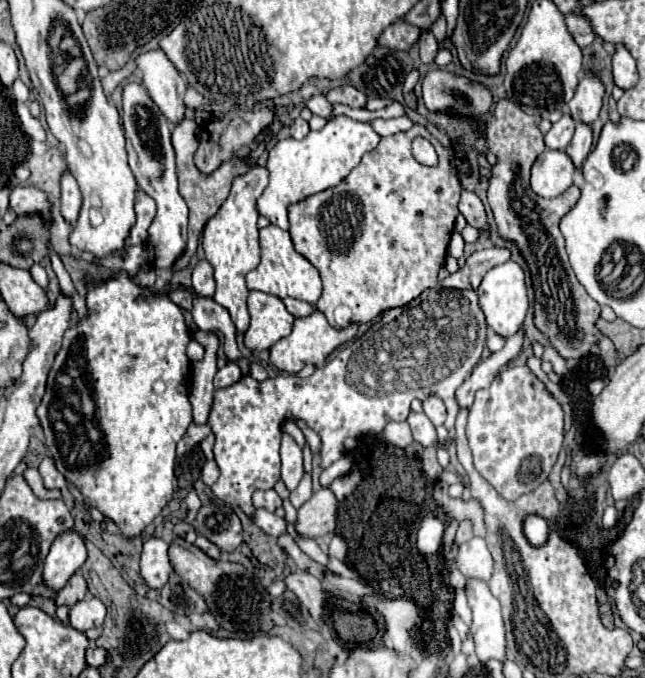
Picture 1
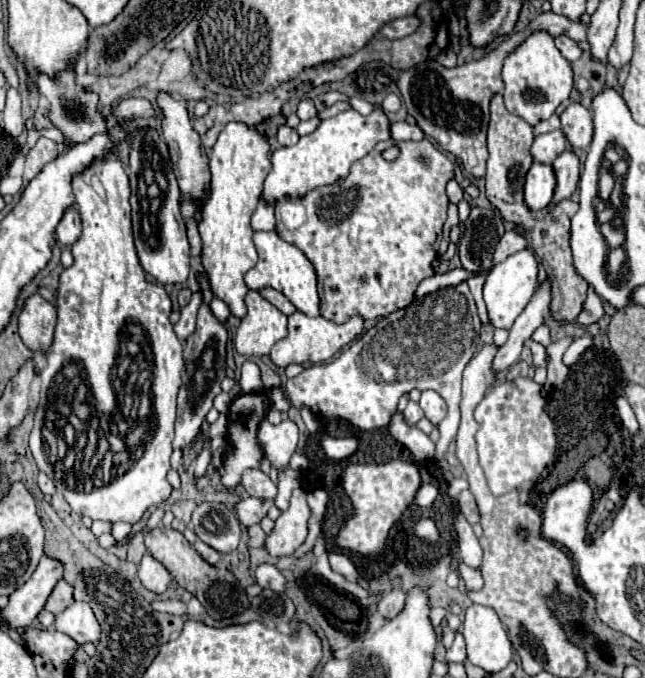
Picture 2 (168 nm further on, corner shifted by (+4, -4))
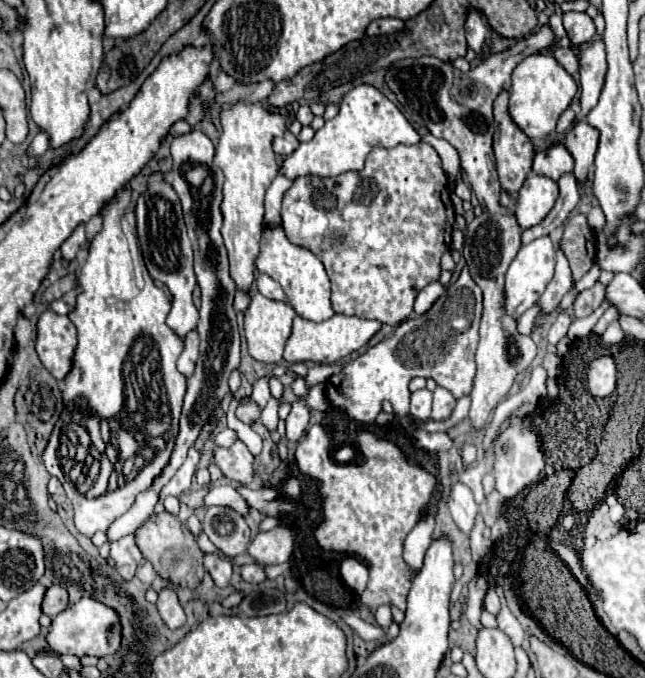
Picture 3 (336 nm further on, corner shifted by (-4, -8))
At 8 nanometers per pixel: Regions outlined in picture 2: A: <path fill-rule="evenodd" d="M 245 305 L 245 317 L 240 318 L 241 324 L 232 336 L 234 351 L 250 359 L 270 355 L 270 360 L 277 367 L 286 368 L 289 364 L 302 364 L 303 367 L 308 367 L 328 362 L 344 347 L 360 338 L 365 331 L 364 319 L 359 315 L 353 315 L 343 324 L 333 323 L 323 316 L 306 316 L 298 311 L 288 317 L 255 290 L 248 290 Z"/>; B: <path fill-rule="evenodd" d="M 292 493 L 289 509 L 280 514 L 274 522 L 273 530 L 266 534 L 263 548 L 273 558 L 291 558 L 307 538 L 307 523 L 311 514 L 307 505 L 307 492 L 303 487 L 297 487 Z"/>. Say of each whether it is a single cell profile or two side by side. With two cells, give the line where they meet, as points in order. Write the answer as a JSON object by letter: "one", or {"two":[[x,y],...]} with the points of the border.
{"A":{"two":[[288,317],[287,332],[271,347],[270,354]]},"B":"one"}

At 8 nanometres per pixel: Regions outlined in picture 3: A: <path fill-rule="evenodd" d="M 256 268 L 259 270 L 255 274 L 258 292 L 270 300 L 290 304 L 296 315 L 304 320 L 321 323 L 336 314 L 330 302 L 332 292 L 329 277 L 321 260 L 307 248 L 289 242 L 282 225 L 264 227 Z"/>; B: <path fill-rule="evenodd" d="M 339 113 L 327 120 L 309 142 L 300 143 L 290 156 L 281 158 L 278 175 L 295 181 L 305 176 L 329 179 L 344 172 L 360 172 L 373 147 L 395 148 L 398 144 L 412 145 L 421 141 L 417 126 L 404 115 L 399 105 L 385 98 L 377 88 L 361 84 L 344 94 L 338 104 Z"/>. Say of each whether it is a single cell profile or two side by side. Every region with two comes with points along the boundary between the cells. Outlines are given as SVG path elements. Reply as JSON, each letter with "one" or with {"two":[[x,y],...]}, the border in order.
{"A":{"two":[[259,273],[264,273],[274,279],[290,303]]},"B":"one"}

